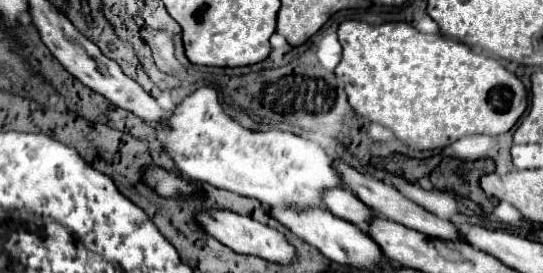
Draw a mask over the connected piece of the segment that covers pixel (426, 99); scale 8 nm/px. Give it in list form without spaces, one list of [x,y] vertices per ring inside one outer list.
[[[343,21],[339,25],[339,43],[343,47],[343,59],[341,63],[335,67],[335,75],[339,79],[343,79],[343,85],[345,85],[345,93],[347,93],[347,99],[349,99],[349,105],[353,107],[353,111],[373,123],[379,123],[387,129],[391,129],[395,133],[397,139],[409,143],[409,145],[421,145],[421,149],[437,149],[437,147],[445,147],[465,135],[501,135],[505,131],[509,131],[517,119],[521,117],[521,113],[527,109],[527,91],[525,91],[525,85],[517,79],[515,73],[507,71],[497,59],[493,57],[485,57],[481,53],[475,53],[471,51],[467,45],[463,43],[457,43],[457,41],[451,41],[443,35],[425,35],[425,33],[419,33],[415,27],[411,27],[409,23],[383,23],[383,25],[369,25],[369,23],[363,23],[363,21]]]

